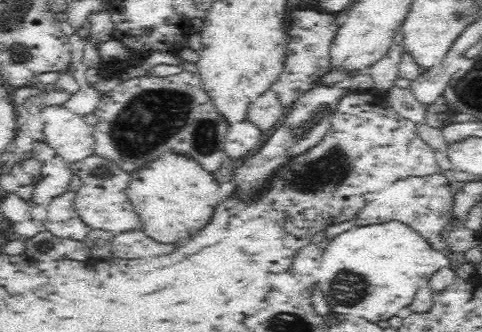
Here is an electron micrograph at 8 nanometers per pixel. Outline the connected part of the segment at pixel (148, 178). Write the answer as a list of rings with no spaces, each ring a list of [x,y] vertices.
[[[178,151],[164,152],[160,158],[130,172],[125,195],[139,217],[140,228],[160,242],[182,242],[182,238],[188,238],[196,230],[200,230],[212,216],[214,206],[218,207],[226,197],[225,188],[214,179],[212,172],[204,169],[196,162],[196,158],[178,154]]]

